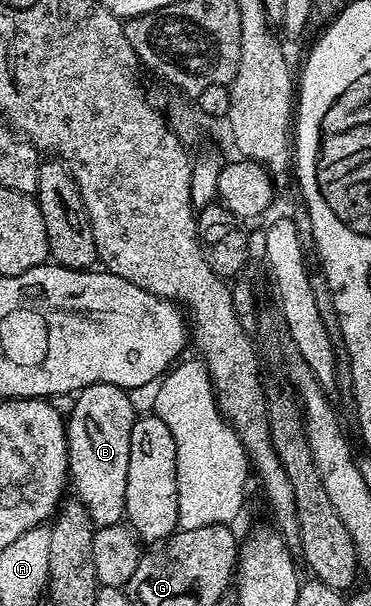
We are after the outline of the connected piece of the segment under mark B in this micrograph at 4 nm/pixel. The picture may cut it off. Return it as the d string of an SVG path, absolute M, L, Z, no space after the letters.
M109 383L90 385L89 387L79 390L77 396L74 398L74 401L76 401L75 406L71 409L71 417L69 413L69 416L65 421L67 427L67 472L70 480L73 482L73 489L75 485L74 496L82 501L83 506L89 511L89 515L97 527L120 524L120 522L124 520L127 511L127 508L125 507L125 479L127 478L127 472L129 471L129 439L131 438L133 423L137 416L137 410L135 410L134 403L131 402L131 397L132 394L128 392L128 390L117 387L116 385L110 385Z

